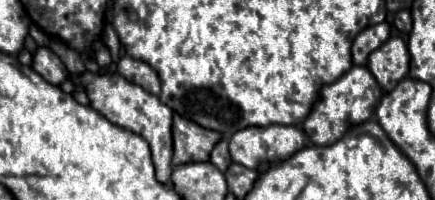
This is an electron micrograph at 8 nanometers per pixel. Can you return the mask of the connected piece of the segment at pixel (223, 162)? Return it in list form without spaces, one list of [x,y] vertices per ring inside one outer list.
[[[220,140],[218,144],[216,144],[216,148],[212,150],[212,156],[210,156],[210,162],[214,164],[214,166],[218,166],[218,170],[222,170],[222,172],[226,172],[226,168],[230,166],[230,152],[228,152],[228,142],[226,140]]]

